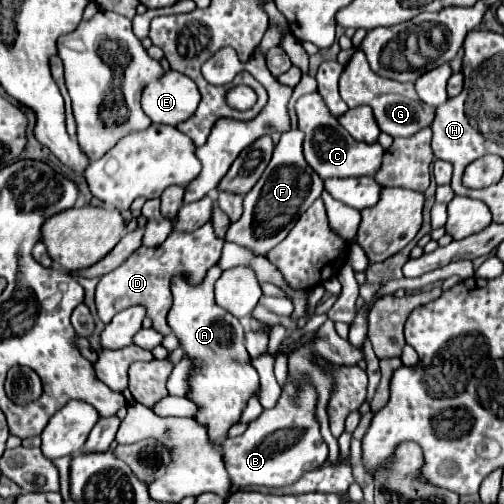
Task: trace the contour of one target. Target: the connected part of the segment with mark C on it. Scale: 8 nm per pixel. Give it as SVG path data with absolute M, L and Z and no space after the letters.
M306 94L296 102L296 114L298 114L298 128L306 134L304 138L304 156L306 162L314 168L314 172L326 180L326 178L350 178L350 176L374 176L378 168L382 166L382 146L376 144L364 144L356 142L346 134L342 124L328 112L326 104L322 102L320 94Z

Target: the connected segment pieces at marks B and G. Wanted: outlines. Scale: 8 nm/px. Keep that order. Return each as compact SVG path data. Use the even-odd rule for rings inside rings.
M288 378L288 384L274 408L264 410L260 418L252 420L242 436L222 442L220 450L226 472L230 474L230 486L284 488L300 480L306 472L318 470L326 462L328 450L314 418L314 406L314 390L308 384L302 384L302 388L296 392L292 378Z
M356 52L354 58L346 64L346 68L340 76L340 96L350 108L370 106L380 130L390 134L392 138L412 136L418 130L422 130L424 126L430 126L434 120L434 110L430 106L422 106L422 102L414 90L414 84L400 84L396 80L388 80L388 78L374 74L362 52Z

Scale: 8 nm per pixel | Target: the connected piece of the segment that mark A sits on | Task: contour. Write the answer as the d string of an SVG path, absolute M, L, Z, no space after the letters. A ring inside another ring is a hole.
M212 266L198 286L190 286L182 278L174 278L174 304L168 312L168 326L182 342L186 354L196 362L188 392L188 398L198 404L198 414L194 418L208 426L210 440L216 444L224 440L228 428L238 422L246 402L260 392L258 374L250 366L250 356L244 348L244 328L240 320L214 302L214 282L220 278L220 274L222 270Z

